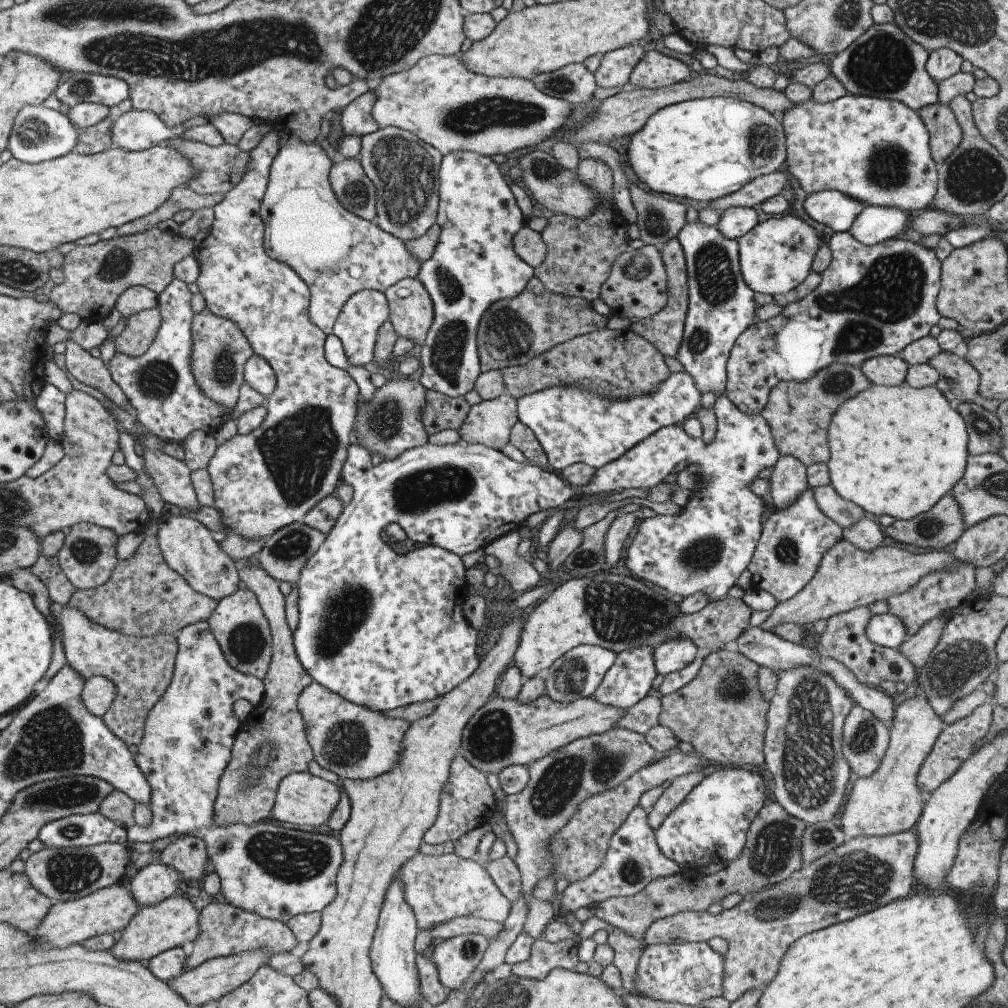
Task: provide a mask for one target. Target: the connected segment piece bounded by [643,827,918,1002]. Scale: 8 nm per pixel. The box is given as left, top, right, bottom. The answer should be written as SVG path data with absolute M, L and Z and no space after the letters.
M915 827L892 835L846 839L827 854L803 865L789 878L744 894L736 905L717 915L687 911L653 921L643 934L644 944L698 943L713 937L725 939L728 949L722 997L729 1002L736 1001L747 991L763 990L773 978L785 949L800 936L911 896L917 847Z

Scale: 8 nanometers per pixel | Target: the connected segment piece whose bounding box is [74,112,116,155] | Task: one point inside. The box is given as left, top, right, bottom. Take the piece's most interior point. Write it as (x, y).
(95, 139)

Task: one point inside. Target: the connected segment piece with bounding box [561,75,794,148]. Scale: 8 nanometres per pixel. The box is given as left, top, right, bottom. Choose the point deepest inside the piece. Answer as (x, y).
(622, 114)

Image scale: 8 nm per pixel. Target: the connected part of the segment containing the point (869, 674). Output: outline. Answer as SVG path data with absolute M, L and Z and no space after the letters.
M855 607L830 616L826 619L824 632L819 636L820 652L846 667L856 677L857 682L865 686L877 688L882 680L901 682L905 686L911 686L917 675L910 661L895 649L876 645L867 640L864 628L867 619L872 616L867 607Z

